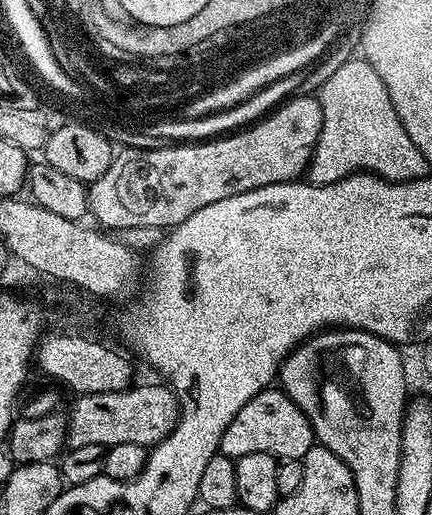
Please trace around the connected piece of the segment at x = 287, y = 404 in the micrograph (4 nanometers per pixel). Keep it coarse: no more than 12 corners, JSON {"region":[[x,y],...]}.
{"region":[[281,388],[261,389],[228,423],[218,453],[301,461],[316,444]]}

